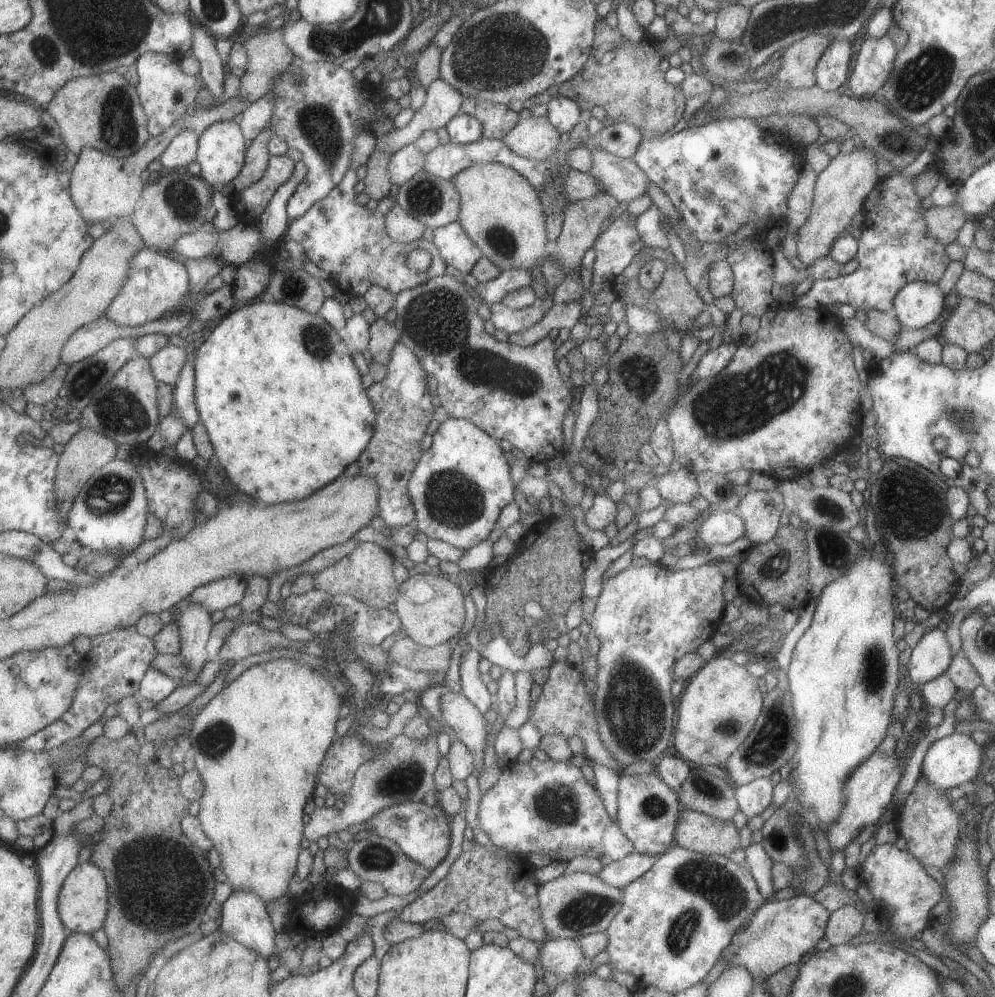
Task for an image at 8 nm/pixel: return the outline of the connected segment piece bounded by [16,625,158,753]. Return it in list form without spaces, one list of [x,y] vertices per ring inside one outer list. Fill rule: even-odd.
[[[129,625],[91,637],[90,643],[90,651],[81,657],[81,672],[69,708],[59,720],[24,738],[21,743],[16,744],[17,747],[35,753],[48,751],[69,739],[81,736],[87,728],[98,728],[104,719],[103,710],[108,704],[123,697],[137,696],[140,680],[158,653],[152,637],[139,634],[134,625]]]

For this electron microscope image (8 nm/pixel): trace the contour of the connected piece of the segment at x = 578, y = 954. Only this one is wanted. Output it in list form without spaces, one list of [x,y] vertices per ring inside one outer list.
[[[548,938],[539,948],[538,958],[543,970],[553,973],[558,979],[573,976],[581,967],[580,962],[582,961],[583,953],[574,939]]]

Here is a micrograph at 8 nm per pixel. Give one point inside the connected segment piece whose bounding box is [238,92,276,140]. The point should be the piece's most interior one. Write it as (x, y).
(254, 117)

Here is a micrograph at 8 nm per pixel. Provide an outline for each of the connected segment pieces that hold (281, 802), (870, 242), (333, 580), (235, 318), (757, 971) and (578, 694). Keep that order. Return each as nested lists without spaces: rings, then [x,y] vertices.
[[[275,653],[266,661],[251,665],[229,684],[224,685],[194,716],[192,727],[188,732],[188,739],[190,740],[189,755],[194,761],[194,768],[204,784],[202,795],[198,800],[200,809],[196,817],[201,823],[203,832],[211,840],[212,847],[220,856],[220,867],[226,876],[225,882],[231,886],[232,890],[253,891],[266,905],[277,897],[283,896],[283,891],[284,894],[287,894],[287,883],[291,880],[292,874],[295,874],[297,857],[301,849],[299,844],[301,844],[304,827],[301,819],[303,818],[303,806],[305,806],[307,798],[313,794],[317,784],[316,774],[326,750],[332,743],[333,736],[335,736],[335,722],[340,718],[338,712],[342,704],[342,697],[337,694],[333,683],[325,679],[321,673],[312,669],[308,664],[297,661],[295,655]]]
[[[893,173],[891,176],[882,177],[877,181],[875,188],[867,195],[862,206],[863,220],[860,226],[858,249],[856,250],[857,268],[845,276],[838,275],[832,279],[817,279],[812,282],[809,290],[799,298],[794,304],[797,307],[828,307],[830,304],[847,303],[854,310],[866,312],[871,309],[885,311],[890,314],[892,310],[892,300],[895,293],[903,288],[903,285],[923,281],[937,285],[937,281],[943,276],[947,263],[951,260],[947,257],[943,246],[932,236],[928,235],[926,224],[922,215],[920,200],[922,198],[915,195],[913,191],[913,179],[901,174]]]
[[[361,541],[350,554],[343,556],[318,574],[315,573],[312,578],[314,588],[326,592],[329,596],[343,593],[364,605],[387,609],[398,596],[398,584],[393,577],[393,561],[390,552],[379,545]]]
[[[275,300],[270,303],[251,302],[239,308],[233,308],[213,328],[208,338],[198,346],[193,354],[194,401],[199,413],[198,417],[207,431],[214,457],[224,470],[226,478],[247,498],[267,505],[300,501],[335,480],[343,474],[351,462],[358,460],[360,452],[363,452],[374,431],[376,416],[350,353],[342,333],[333,329],[322,317],[316,313],[308,313],[283,303],[277,303]]]
[[[805,894],[795,895],[778,902],[763,903],[748,919],[747,925],[734,932],[729,944],[722,950],[720,957],[724,970],[733,965],[742,966],[754,981],[759,981],[777,972],[786,964],[801,965],[805,958],[815,950],[817,941],[824,936],[828,914],[828,910],[822,904],[819,904],[812,896]]]
[[[565,661],[551,663],[548,668],[547,680],[541,685],[540,697],[531,707],[529,718],[542,735],[559,733],[566,739],[577,736],[582,741],[584,754],[588,759],[613,770],[620,769],[621,767],[614,761],[614,757],[611,756],[598,737],[594,715],[594,696],[592,695],[590,698],[587,696],[585,684],[581,679],[579,672],[575,670],[573,665]]]

